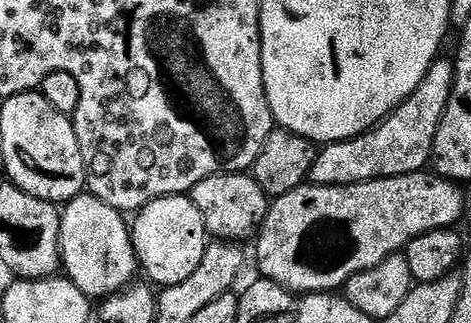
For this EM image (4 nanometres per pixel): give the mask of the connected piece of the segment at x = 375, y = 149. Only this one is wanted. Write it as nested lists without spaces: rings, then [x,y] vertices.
[[[439,56],[432,64],[432,68],[428,68],[428,76],[420,80],[420,88],[416,88],[416,92],[412,92],[412,96],[408,96],[404,104],[396,107],[394,112],[387,116],[386,121],[379,122],[374,129],[358,134],[354,138],[323,145],[316,156],[316,164],[312,164],[309,181],[316,186],[355,186],[377,178],[391,178],[425,171],[431,165],[436,132],[440,128],[440,120],[452,96],[453,87],[454,63],[449,57],[446,59],[446,56]]]

